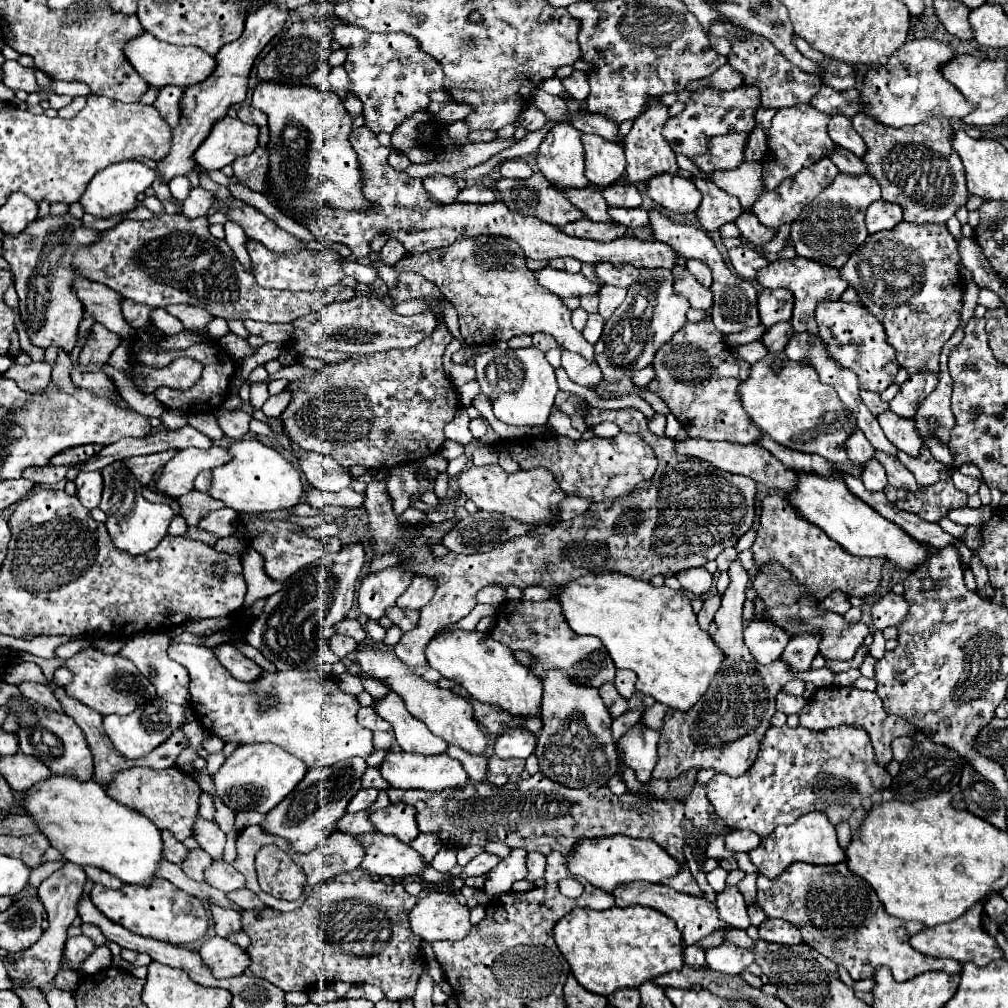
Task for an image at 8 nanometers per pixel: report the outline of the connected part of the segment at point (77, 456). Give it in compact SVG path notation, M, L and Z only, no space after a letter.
M87 445L87 447L73 447L67 451L61 451L59 455L55 455L55 459L51 459L51 465L65 465L65 467L79 467L83 465L87 459L91 459L93 453L99 453L101 447L95 445Z

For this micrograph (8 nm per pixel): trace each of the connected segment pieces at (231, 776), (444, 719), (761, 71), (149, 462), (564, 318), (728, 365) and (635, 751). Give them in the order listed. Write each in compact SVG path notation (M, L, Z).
M253 743L237 747L233 755L225 761L225 765L219 769L219 773L213 777L213 781L217 793L229 809L269 813L297 787L305 773L307 765L301 759L283 751L283 747L273 743Z
M377 647L377 649L359 649L355 653L357 663L361 665L363 673L377 677L381 681L385 681L395 693L399 693L409 709L411 715L415 715L417 719L421 719L429 731L441 739L445 739L449 745L457 745L463 751L467 751L469 755L483 755L487 749L487 735L481 731L479 723L475 723L473 717L473 709L471 703L459 695L453 695L449 689L439 689L435 683L427 683L423 681L419 675L411 673L399 659L395 653L391 653L393 649L389 647Z
M723 19L715 21L711 27L713 35L723 35L731 41L733 49L731 49L727 61L735 71L739 71L745 77L745 83L753 83L761 89L763 107L775 107L775 109L793 107L793 105L809 103L815 97L815 93L821 87L817 75L807 75L799 67L789 63L767 39L763 39L763 35L753 35L753 37L741 41L741 39L733 37L735 35L733 31L735 31L735 27L731 27L731 23L725 23Z
M161 451L161 453L153 453L153 455L143 455L143 457L131 457L125 459L125 465L131 469L131 473L143 483L149 485L149 481L153 479L153 475L175 455L177 451Z
M461 235L455 243L451 243L451 247L425 251L423 255L405 255L405 259L395 263L395 269L421 273L425 279L439 287L439 291L455 305L459 313L459 331L467 345L489 345L495 341L509 341L515 335L535 335L537 331L541 331L553 335L563 349L575 351L589 363L595 363L593 345L583 337L581 331L571 325L571 311L563 305L563 299L559 299L559 295L551 295L551 291L539 287L535 271L527 267L527 257L523 255L523 251L519 251L519 245L513 239L503 239L503 235L477 235L475 239L469 239L467 235Z
M705 315L699 323L687 323L671 341L663 343L655 353L655 379L647 385L671 409L671 413L685 425L689 437L733 441L741 445L759 443L761 429L745 415L739 399L739 385L751 373L751 365L735 355L733 347L723 343L723 335L713 327L711 317Z
M637 723L619 739L619 749L623 751L623 761L631 769L635 769L637 779L647 783L651 779L651 771L657 763L657 741L659 733L649 729L645 723Z

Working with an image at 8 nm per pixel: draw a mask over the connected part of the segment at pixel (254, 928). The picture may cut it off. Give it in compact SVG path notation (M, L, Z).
M357 869L315 885L307 901L295 911L243 911L243 931L251 939L251 947L247 949L251 965L245 969L245 975L267 979L285 993L307 991L309 983L345 981L351 985L377 985L391 1001L413 999L417 979L425 969L425 959L421 955L423 941L413 935L407 919L409 911L415 907L417 901L417 897L405 893L401 883L387 885L383 881L373 881L367 871Z

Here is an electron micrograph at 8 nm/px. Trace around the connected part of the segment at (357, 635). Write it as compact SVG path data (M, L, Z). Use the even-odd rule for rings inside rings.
M343 619L343 621L339 621L339 623L335 625L335 629L337 629L337 633L343 633L343 635L353 637L357 643L361 643L361 641L367 637L367 633L363 631L361 623L355 621L355 619Z

